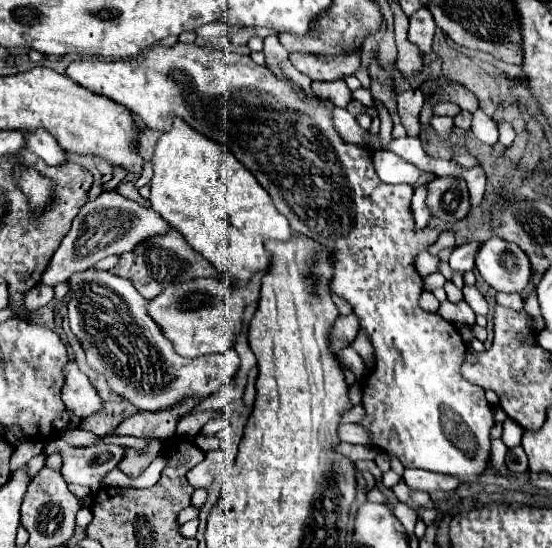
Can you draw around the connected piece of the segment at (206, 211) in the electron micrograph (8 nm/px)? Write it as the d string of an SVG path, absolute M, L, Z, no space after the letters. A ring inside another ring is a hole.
M174 118L172 128L158 138L152 156L152 170L152 208L162 214L196 252L200 252L208 262L212 262L224 274L222 280L228 282L228 286L232 288L234 280L248 282L254 272L268 270L270 254L264 250L266 240L286 240L292 236L286 216L276 210L270 194L256 182L252 172L246 170L244 164L238 162L230 152L226 152L218 142L206 138L198 130L192 130L180 118Z

